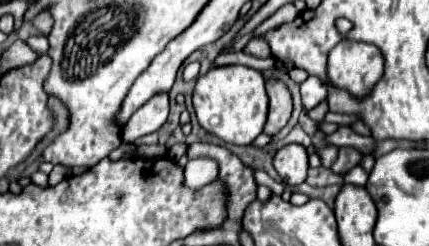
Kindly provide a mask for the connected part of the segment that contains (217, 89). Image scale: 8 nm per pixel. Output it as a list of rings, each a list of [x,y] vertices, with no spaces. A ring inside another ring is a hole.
[[[221,66],[211,68],[205,76],[201,76],[195,84],[193,106],[199,118],[199,124],[219,136],[221,140],[237,146],[251,144],[265,126],[267,120],[267,92],[265,78],[261,72],[247,66]]]

